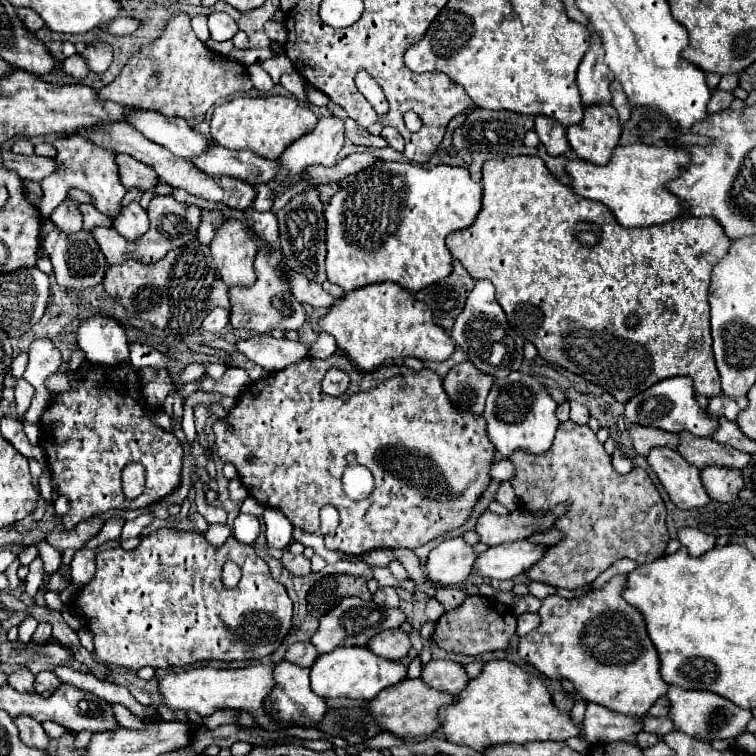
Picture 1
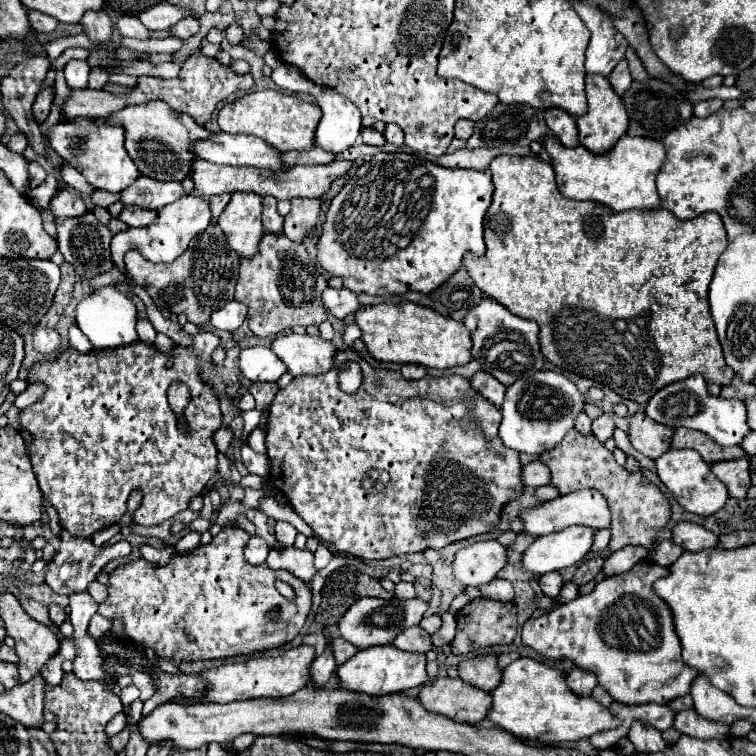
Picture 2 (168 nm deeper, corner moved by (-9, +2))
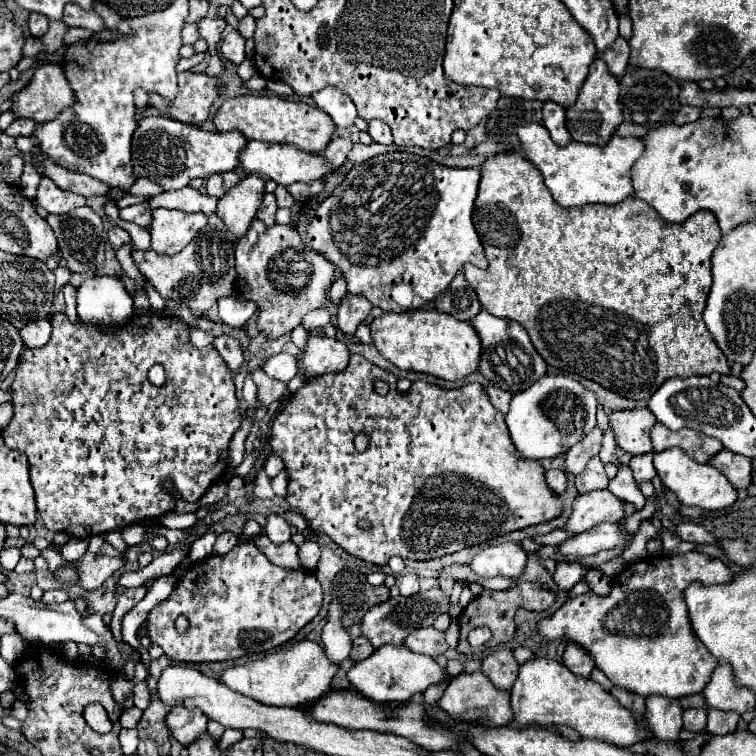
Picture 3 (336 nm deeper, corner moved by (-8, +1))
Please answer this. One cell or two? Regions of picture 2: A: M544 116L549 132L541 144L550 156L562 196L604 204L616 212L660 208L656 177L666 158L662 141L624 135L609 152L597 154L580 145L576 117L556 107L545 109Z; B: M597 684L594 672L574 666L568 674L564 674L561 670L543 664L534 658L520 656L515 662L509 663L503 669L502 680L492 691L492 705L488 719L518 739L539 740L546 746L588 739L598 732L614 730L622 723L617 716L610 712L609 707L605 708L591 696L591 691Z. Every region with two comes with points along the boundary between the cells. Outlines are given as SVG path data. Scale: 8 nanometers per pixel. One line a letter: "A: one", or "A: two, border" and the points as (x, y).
A: two, border (549, 132), (567, 147), (579, 145)
B: two, border (565, 674), (566, 683), (575, 693), (590, 696)

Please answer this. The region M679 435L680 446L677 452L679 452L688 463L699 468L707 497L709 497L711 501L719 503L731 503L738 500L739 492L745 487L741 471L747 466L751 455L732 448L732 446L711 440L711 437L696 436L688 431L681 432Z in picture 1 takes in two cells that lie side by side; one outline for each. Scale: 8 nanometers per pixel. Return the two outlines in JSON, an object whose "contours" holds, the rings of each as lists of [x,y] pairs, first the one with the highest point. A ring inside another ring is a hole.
{"contours":[[[[688,431],[679,433],[680,446],[678,451],[688,463],[693,464],[701,471],[709,466],[719,466],[743,470],[747,466],[751,455],[720,444],[711,437],[701,437]]],[[[709,466],[701,470],[701,480],[711,501],[731,503],[738,500],[744,485],[741,470]]]]}

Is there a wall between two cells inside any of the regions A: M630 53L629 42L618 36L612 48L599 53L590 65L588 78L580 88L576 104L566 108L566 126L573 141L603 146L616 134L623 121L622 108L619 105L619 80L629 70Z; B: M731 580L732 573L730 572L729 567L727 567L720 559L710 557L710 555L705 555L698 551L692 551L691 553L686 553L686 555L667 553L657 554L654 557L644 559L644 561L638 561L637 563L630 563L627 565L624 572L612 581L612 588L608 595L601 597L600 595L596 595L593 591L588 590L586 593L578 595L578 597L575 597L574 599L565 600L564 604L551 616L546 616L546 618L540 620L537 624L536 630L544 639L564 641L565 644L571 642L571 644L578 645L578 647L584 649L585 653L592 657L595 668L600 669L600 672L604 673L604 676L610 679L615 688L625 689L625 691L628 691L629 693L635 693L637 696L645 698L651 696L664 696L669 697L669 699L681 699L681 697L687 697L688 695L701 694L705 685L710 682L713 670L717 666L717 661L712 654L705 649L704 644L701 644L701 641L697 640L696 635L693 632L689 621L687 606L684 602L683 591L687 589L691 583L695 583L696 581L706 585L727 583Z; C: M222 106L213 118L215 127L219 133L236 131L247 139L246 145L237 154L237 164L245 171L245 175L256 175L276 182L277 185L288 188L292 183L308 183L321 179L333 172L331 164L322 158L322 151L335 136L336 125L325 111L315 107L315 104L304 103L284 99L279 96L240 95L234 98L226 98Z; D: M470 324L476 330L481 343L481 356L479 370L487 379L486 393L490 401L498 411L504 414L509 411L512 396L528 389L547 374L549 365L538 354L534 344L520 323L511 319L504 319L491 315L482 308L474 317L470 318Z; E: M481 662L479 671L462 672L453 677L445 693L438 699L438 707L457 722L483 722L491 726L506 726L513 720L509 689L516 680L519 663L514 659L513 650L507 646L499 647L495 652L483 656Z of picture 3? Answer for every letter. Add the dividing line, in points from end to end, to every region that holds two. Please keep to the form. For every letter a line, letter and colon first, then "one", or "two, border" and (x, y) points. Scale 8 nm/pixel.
A: two, border (598, 56), (604, 61), (607, 70), (619, 79)
B: one
C: two, border (247, 140), (255, 139), (292, 144), (304, 151), (320, 154)
D: two, border (488, 383), (495, 384), (512, 395)
E: two, border (479, 671), (497, 689), (508, 691)

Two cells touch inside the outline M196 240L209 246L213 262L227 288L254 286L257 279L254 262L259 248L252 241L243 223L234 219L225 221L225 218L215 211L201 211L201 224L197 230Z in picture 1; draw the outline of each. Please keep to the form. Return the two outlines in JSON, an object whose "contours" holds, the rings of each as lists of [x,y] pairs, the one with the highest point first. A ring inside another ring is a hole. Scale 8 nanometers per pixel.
{"contours":[[[[201,211],[201,224],[197,230],[197,241],[210,246],[212,239],[215,238],[217,229],[222,227],[225,218],[215,211]]],[[[234,219],[224,221],[209,248],[220,278],[227,288],[254,286],[257,279],[254,262],[259,248],[243,223]]]]}

